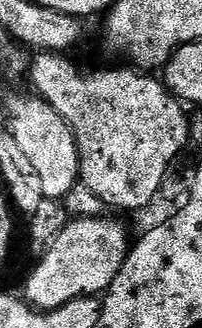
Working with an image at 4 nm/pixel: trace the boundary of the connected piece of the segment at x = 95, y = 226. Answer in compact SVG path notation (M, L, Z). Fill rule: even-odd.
M102 215L95 218L79 218L70 220L69 226L51 243L51 247L40 254L37 270L29 277L29 282L25 285L23 297L34 309L48 311L58 309L67 303L71 303L80 297L97 297L104 294L109 288L109 284L119 275L119 271L125 262L125 256L129 254L131 248L131 237L125 234L125 229L117 221L108 221L108 216Z

